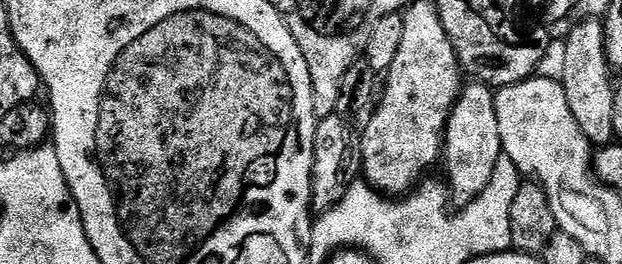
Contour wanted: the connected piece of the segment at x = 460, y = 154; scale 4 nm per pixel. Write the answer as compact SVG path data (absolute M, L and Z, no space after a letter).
M471 81L468 84L460 90L459 100L451 110L441 152L442 162L447 162L446 186L463 205L472 203L488 187L493 169L497 169L497 161L504 154L501 133L497 129L495 91L486 83Z

